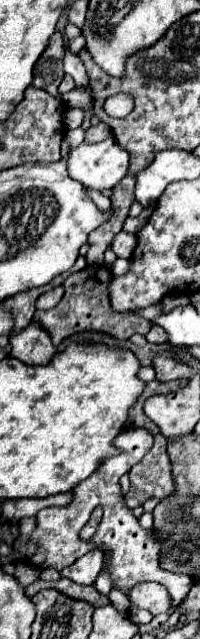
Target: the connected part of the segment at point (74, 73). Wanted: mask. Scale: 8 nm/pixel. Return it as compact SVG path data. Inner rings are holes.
M68 50L64 52L64 72L66 72L68 76L72 76L72 78L74 78L76 88L88 90L88 86L90 86L90 76L88 76L86 68L84 68L82 60L80 60L76 54L68 52Z

